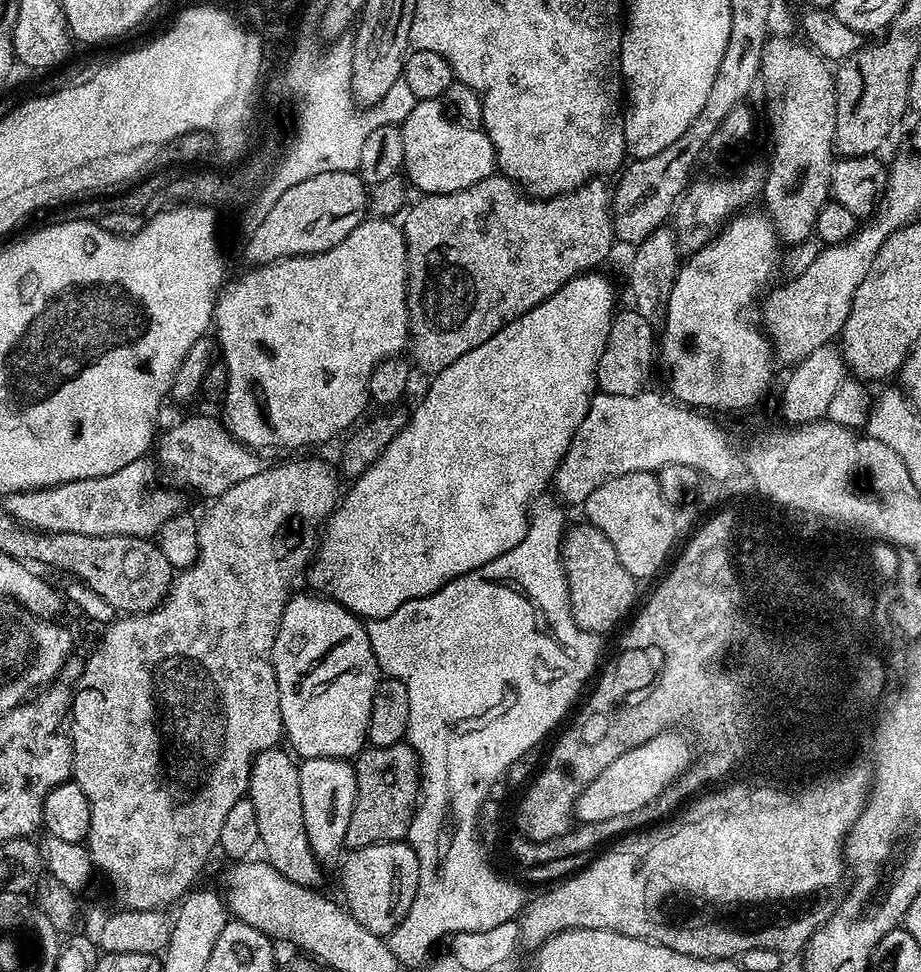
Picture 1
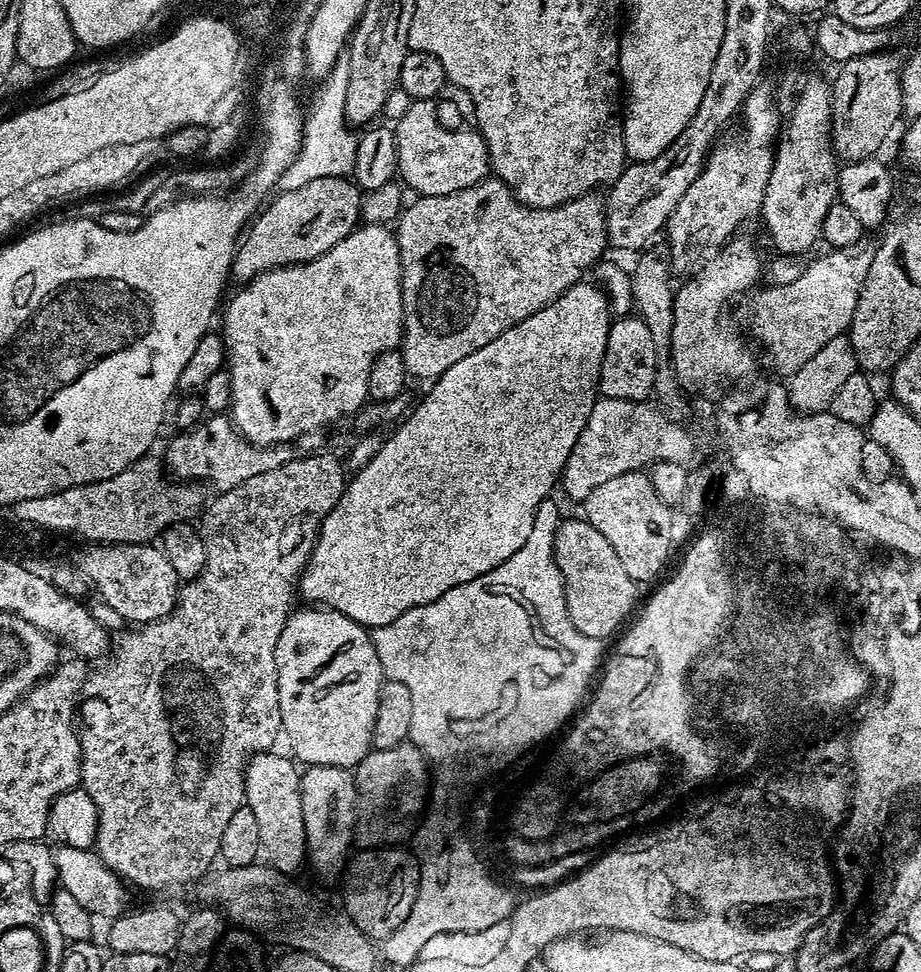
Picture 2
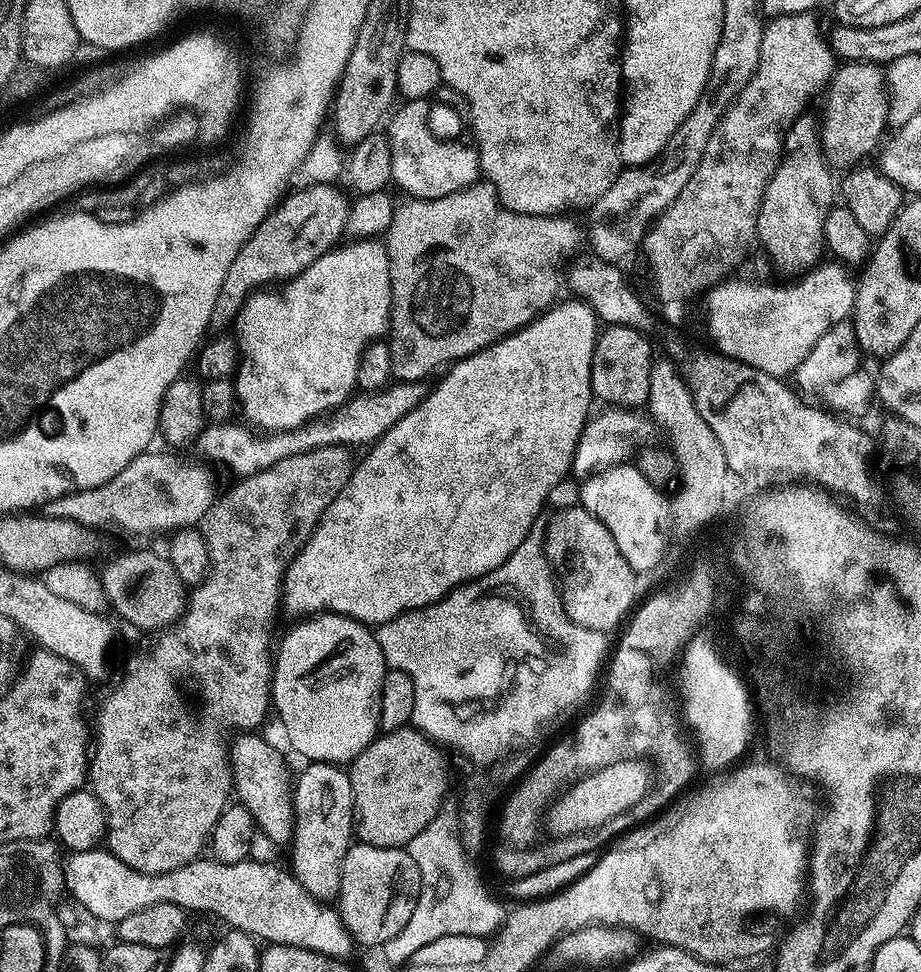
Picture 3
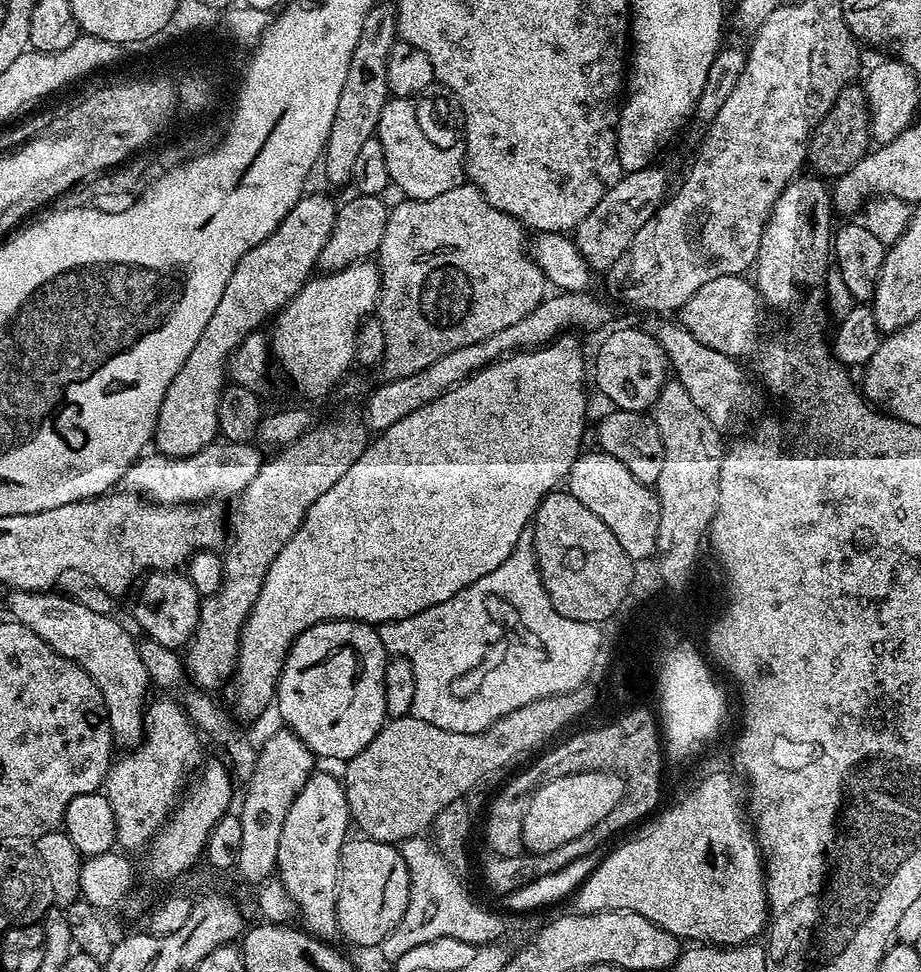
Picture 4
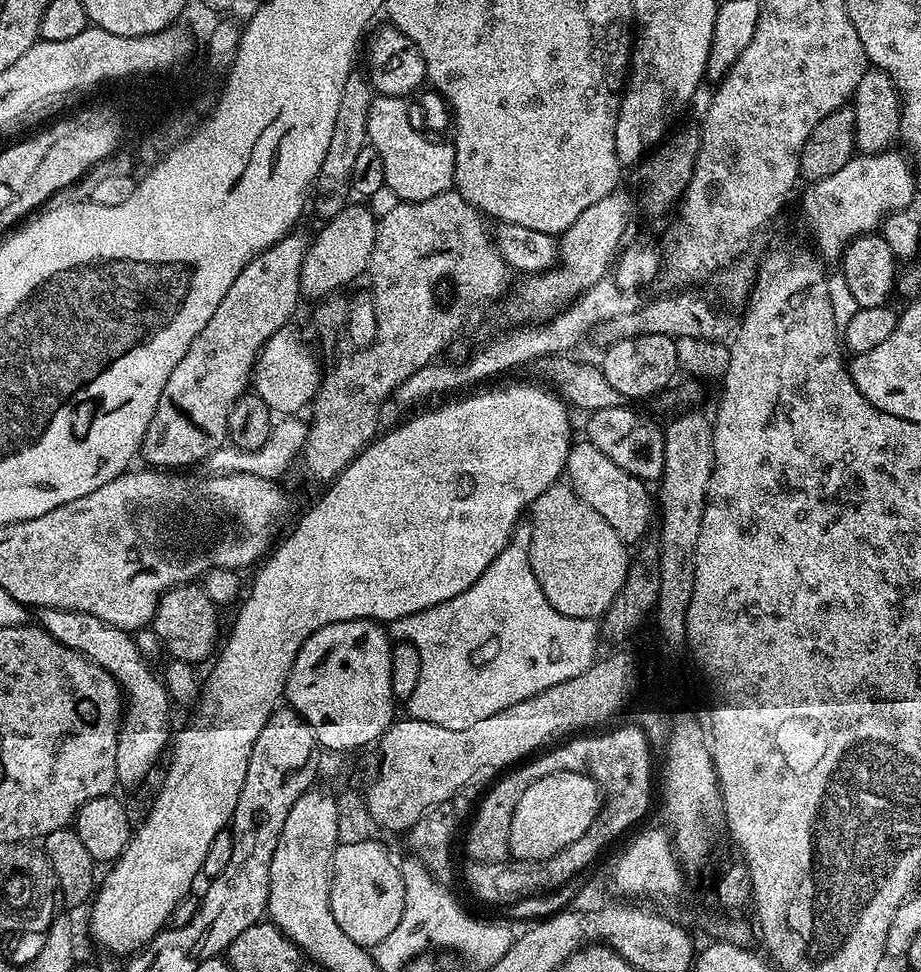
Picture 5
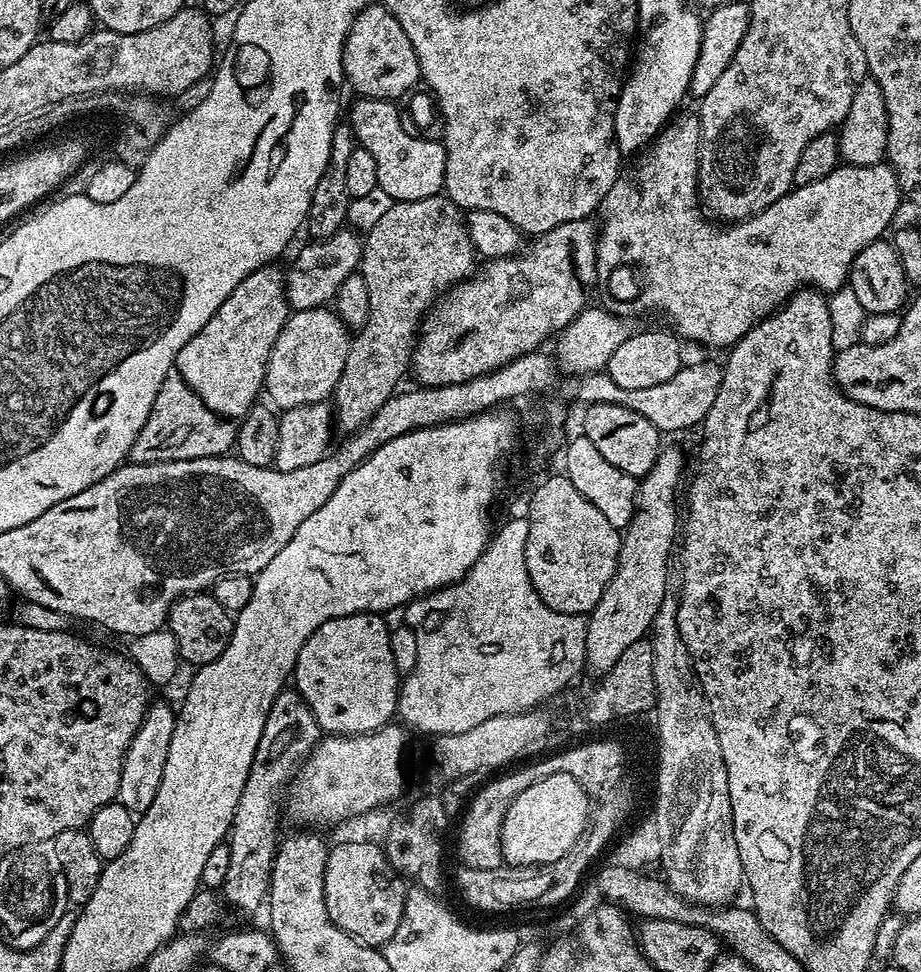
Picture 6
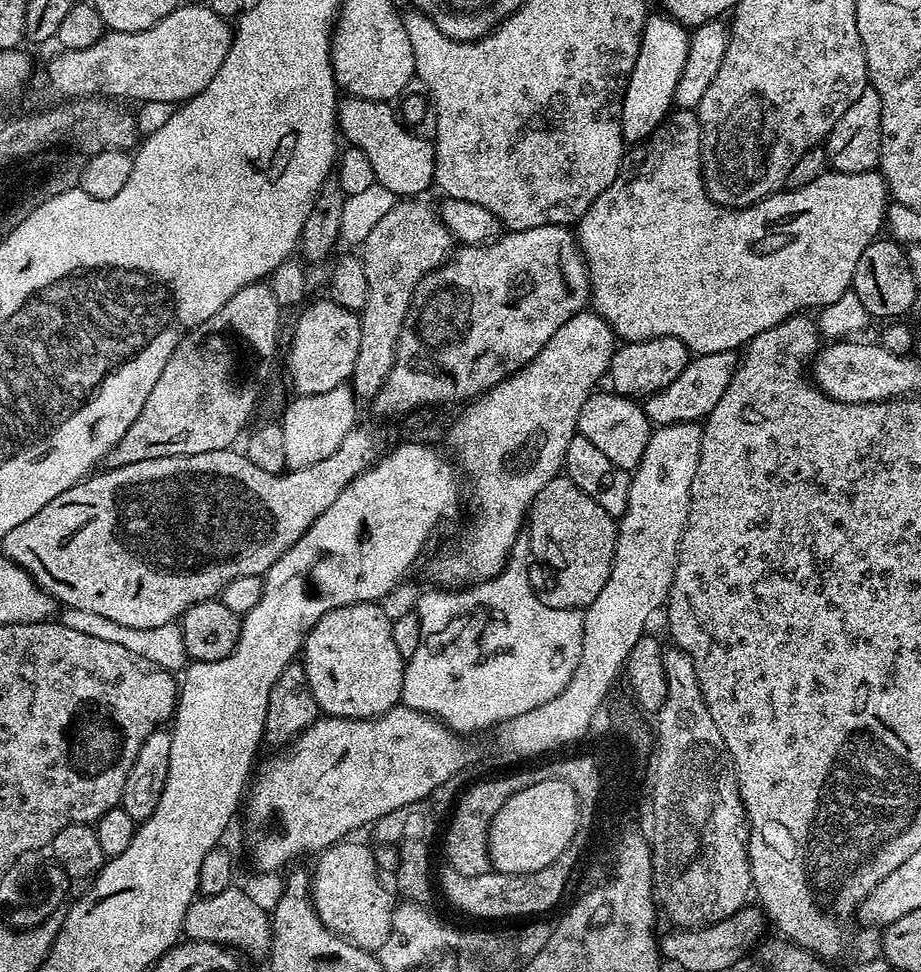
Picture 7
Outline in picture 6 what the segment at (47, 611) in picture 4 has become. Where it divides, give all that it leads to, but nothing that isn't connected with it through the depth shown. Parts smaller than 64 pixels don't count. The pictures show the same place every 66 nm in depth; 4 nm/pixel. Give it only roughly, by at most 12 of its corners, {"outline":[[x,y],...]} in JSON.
{"outline":[[149,703],[116,800],[134,814],[158,794],[177,709]]}

